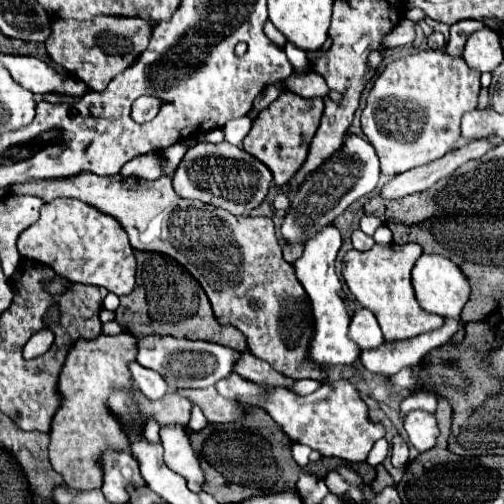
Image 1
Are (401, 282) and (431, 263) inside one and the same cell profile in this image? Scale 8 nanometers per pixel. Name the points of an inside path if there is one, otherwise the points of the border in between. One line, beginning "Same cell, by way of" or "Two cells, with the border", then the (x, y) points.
Two cells, with the border (424, 253), (417, 258), (415, 266), (411, 270), (415, 298), (419, 302), (419, 306), (425, 309), (425, 312), (438, 314), (444, 317), (444, 319)

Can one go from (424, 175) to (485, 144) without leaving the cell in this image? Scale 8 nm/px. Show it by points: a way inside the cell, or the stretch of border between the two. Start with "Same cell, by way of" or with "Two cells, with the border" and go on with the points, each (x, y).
Same cell, by way of (453, 161)

